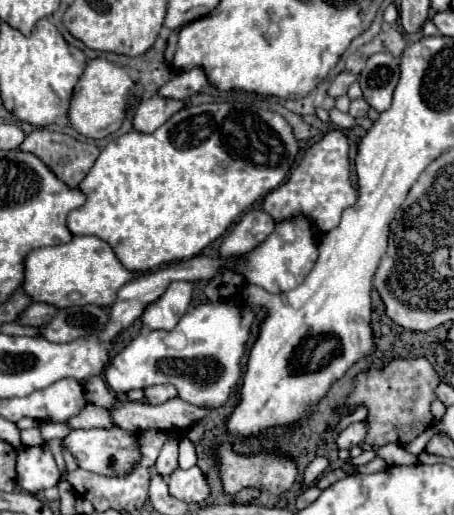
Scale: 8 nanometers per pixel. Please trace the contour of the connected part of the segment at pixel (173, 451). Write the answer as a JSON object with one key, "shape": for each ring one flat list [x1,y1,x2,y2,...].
{"shape":[[174,434,168,436,158,460,156,460,156,470,162,474,162,476,168,476,176,470,178,466,178,440]]}

